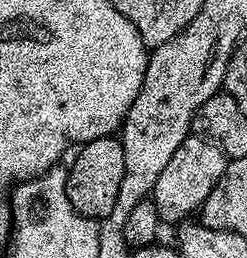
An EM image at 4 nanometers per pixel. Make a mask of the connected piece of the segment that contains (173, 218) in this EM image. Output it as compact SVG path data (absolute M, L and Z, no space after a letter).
M189 134L184 138L169 159L168 166L164 167L156 179L152 191L152 199L162 221L167 225L174 224L177 220L185 221L189 212L197 213L208 194L212 194L216 182L220 182L227 163L227 156L203 136Z

